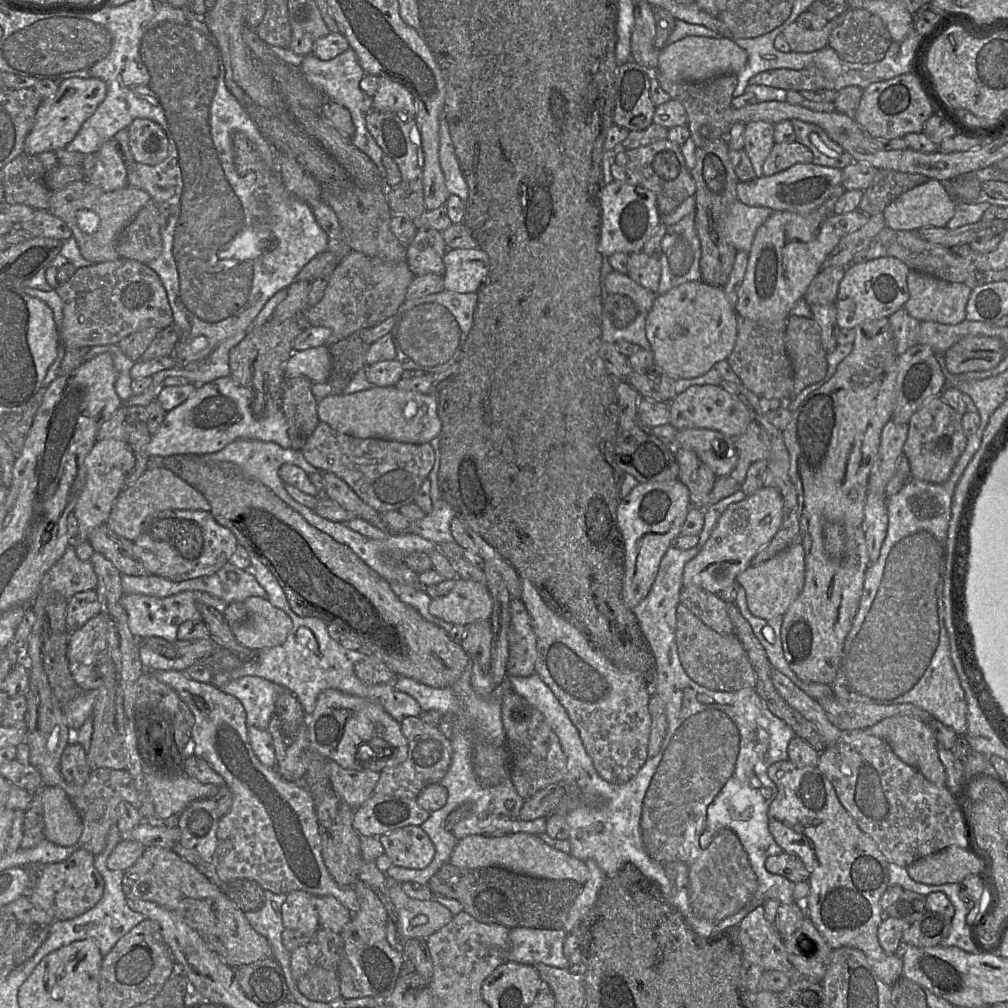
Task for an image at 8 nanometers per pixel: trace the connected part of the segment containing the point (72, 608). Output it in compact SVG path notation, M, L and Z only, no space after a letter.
M96 590L79 592L72 596L66 608L66 631L70 636L100 613L101 604Z

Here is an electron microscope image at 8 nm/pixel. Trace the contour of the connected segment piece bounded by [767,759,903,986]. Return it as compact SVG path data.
M787 759L770 765L767 773L777 787L777 795L768 809L770 833L784 852L800 858L809 871L810 892L804 902L807 917L832 949L852 947L861 950L878 978L892 986L903 977L903 960L899 954L885 953L877 936L884 919L880 900L889 887L887 860L874 840L858 827L840 803L831 782L817 766L801 766Z

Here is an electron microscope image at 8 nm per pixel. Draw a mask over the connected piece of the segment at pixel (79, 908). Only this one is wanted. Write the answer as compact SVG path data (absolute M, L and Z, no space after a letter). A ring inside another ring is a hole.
M77 848L62 862L42 866L32 883L33 889L23 895L57 920L69 920L85 913L98 903L104 892L104 880L95 868L94 855L82 848Z

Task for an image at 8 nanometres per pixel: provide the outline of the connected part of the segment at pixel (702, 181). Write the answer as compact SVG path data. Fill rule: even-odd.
M727 137L716 139L702 147L696 147L696 163L691 170L691 175L696 185L694 195L696 200L695 229L701 244L701 280L722 288L728 282L738 252L719 233L719 218L721 214L738 200L737 184L739 179L730 161L729 152Z

